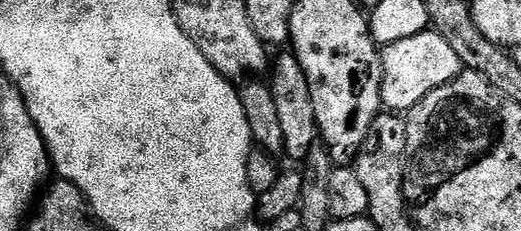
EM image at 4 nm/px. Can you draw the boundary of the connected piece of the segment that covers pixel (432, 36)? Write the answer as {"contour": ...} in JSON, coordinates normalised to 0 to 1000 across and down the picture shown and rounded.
{"contour":[[[825,121],[781,173],[758,173],[729,221],[731,238],[731,455],[747,485],[783,485],[835,381],[873,346],[889,290],[866,190]]]}

